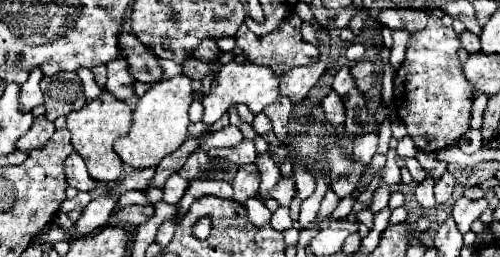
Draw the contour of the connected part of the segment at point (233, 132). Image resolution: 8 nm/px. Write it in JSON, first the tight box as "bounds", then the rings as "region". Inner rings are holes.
{"bounds":[202,126,244,152],"region":[[[226,126],[214,134],[208,134],[204,140],[202,140],[202,150],[204,152],[210,152],[212,148],[232,148],[232,146],[238,146],[244,142],[244,136],[240,132],[238,126]]]}

